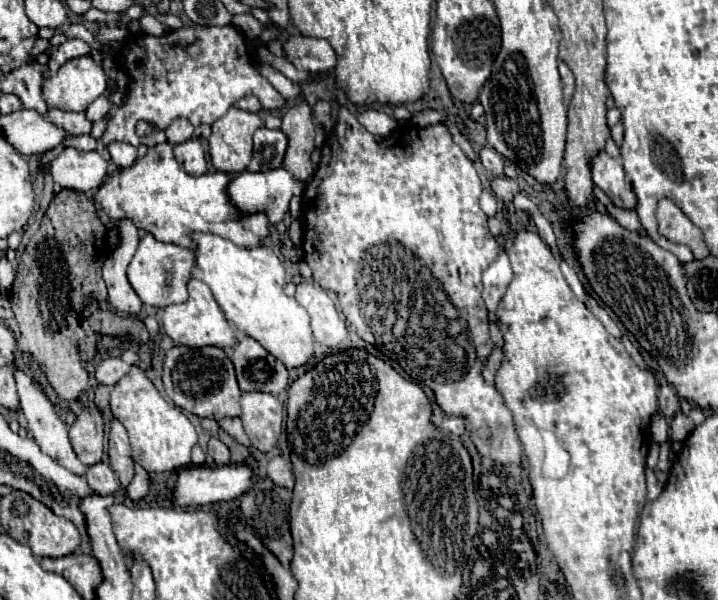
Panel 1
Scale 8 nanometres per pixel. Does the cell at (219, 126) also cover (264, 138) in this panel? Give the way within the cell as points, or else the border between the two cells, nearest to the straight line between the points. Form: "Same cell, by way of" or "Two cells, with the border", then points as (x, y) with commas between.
Two cells, with the border (246, 171), (247, 166), (251, 163), (252, 160), (254, 150), (254, 133), (259, 128), (262, 128), (264, 125)

